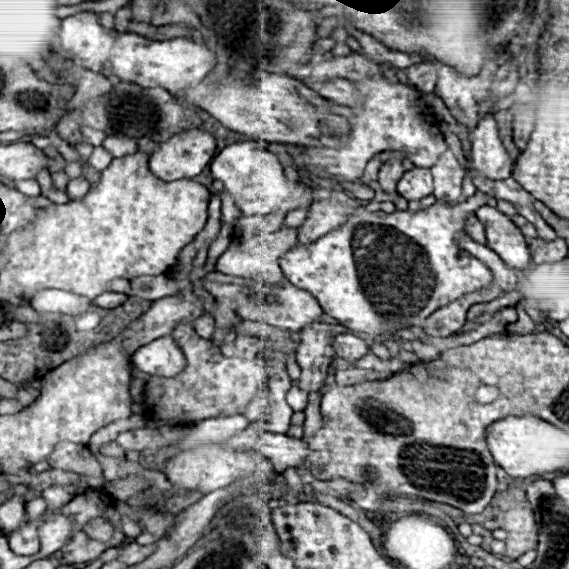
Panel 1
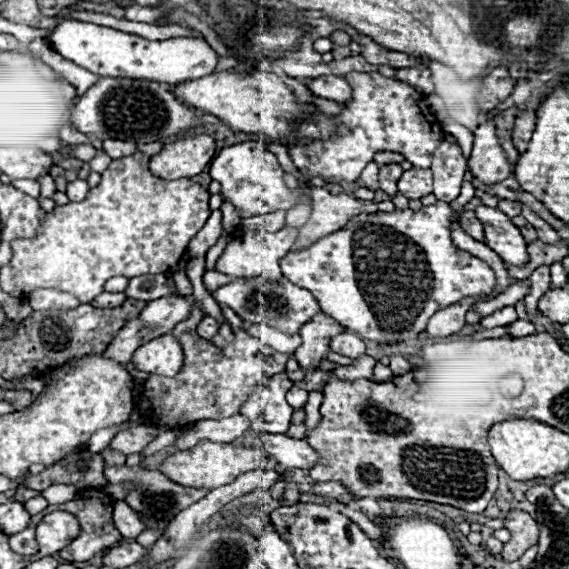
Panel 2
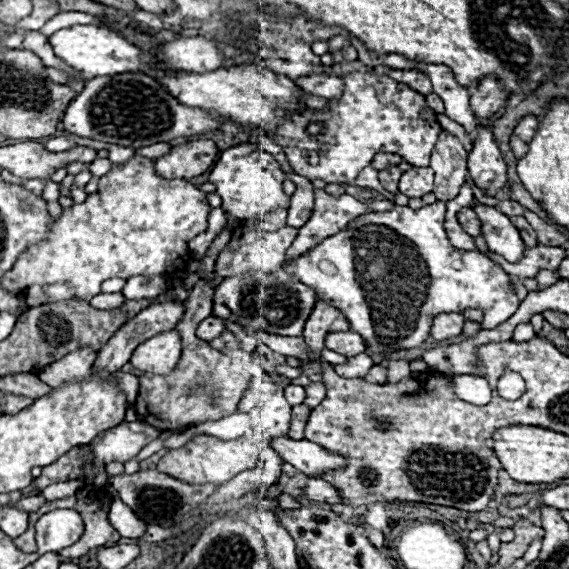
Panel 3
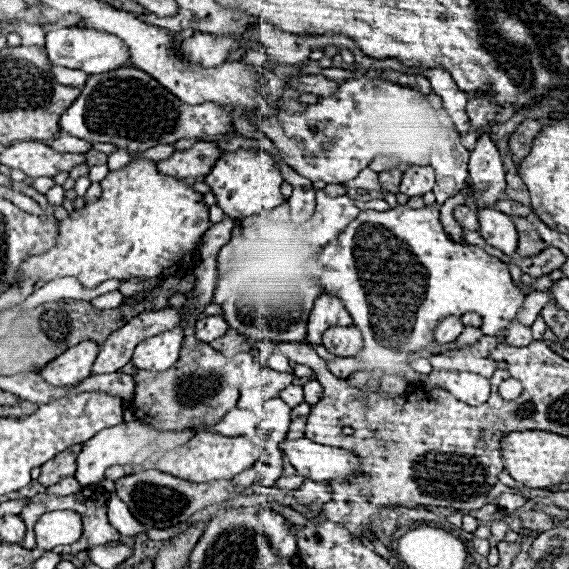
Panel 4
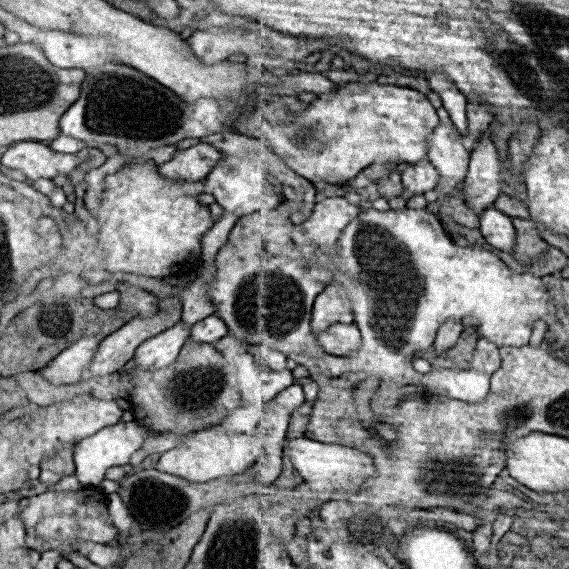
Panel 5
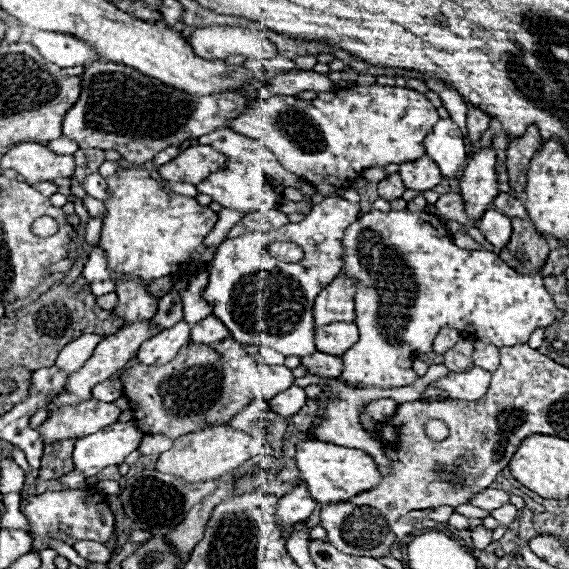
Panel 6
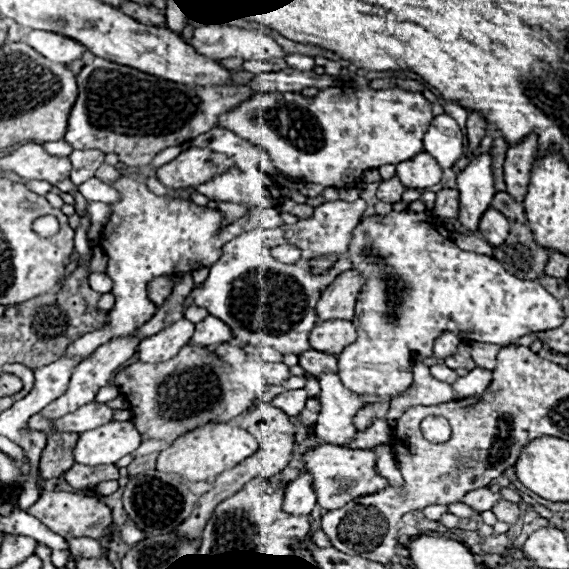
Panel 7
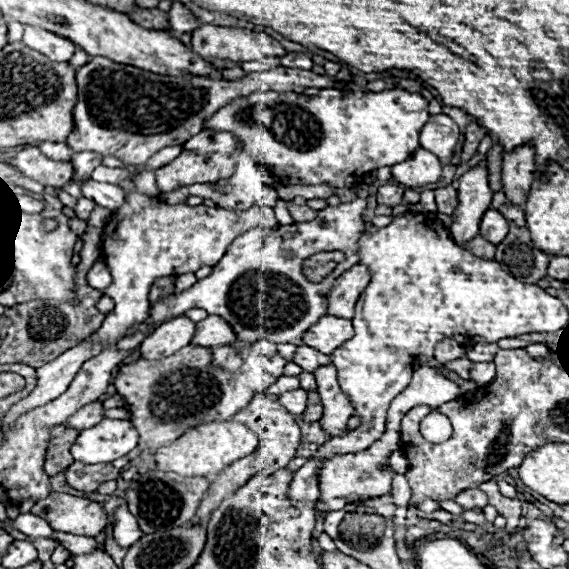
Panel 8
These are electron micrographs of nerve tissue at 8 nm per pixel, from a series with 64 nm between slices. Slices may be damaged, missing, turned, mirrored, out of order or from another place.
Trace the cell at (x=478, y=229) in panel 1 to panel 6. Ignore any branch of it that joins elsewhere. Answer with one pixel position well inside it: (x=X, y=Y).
(x=450, y=206)

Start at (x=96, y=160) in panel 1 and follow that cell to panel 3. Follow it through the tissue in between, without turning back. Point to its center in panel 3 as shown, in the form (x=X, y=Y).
(x=99, y=168)

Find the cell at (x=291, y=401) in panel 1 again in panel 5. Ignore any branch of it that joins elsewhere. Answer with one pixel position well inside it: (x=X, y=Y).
(x=292, y=397)

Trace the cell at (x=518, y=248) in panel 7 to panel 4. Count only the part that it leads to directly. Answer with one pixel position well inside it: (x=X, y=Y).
(x=529, y=241)

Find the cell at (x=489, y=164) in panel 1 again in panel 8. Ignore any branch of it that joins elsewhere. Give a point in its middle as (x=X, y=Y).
(x=475, y=197)

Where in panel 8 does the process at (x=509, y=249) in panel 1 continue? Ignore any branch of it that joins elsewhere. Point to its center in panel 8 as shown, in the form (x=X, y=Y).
(x=494, y=227)

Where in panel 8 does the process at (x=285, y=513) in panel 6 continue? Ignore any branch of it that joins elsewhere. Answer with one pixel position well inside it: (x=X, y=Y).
(x=424, y=288)

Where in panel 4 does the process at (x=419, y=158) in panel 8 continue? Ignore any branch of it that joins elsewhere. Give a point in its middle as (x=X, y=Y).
(x=418, y=181)

